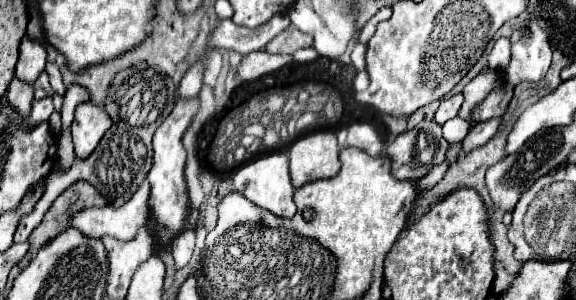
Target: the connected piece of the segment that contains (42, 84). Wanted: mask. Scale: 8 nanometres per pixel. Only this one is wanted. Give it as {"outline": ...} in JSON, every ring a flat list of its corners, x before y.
{"outline":[[42,71,40,77,34,83,34,99,42,99,42,97,48,97,48,95,54,95,54,89,48,83,48,73]]}

